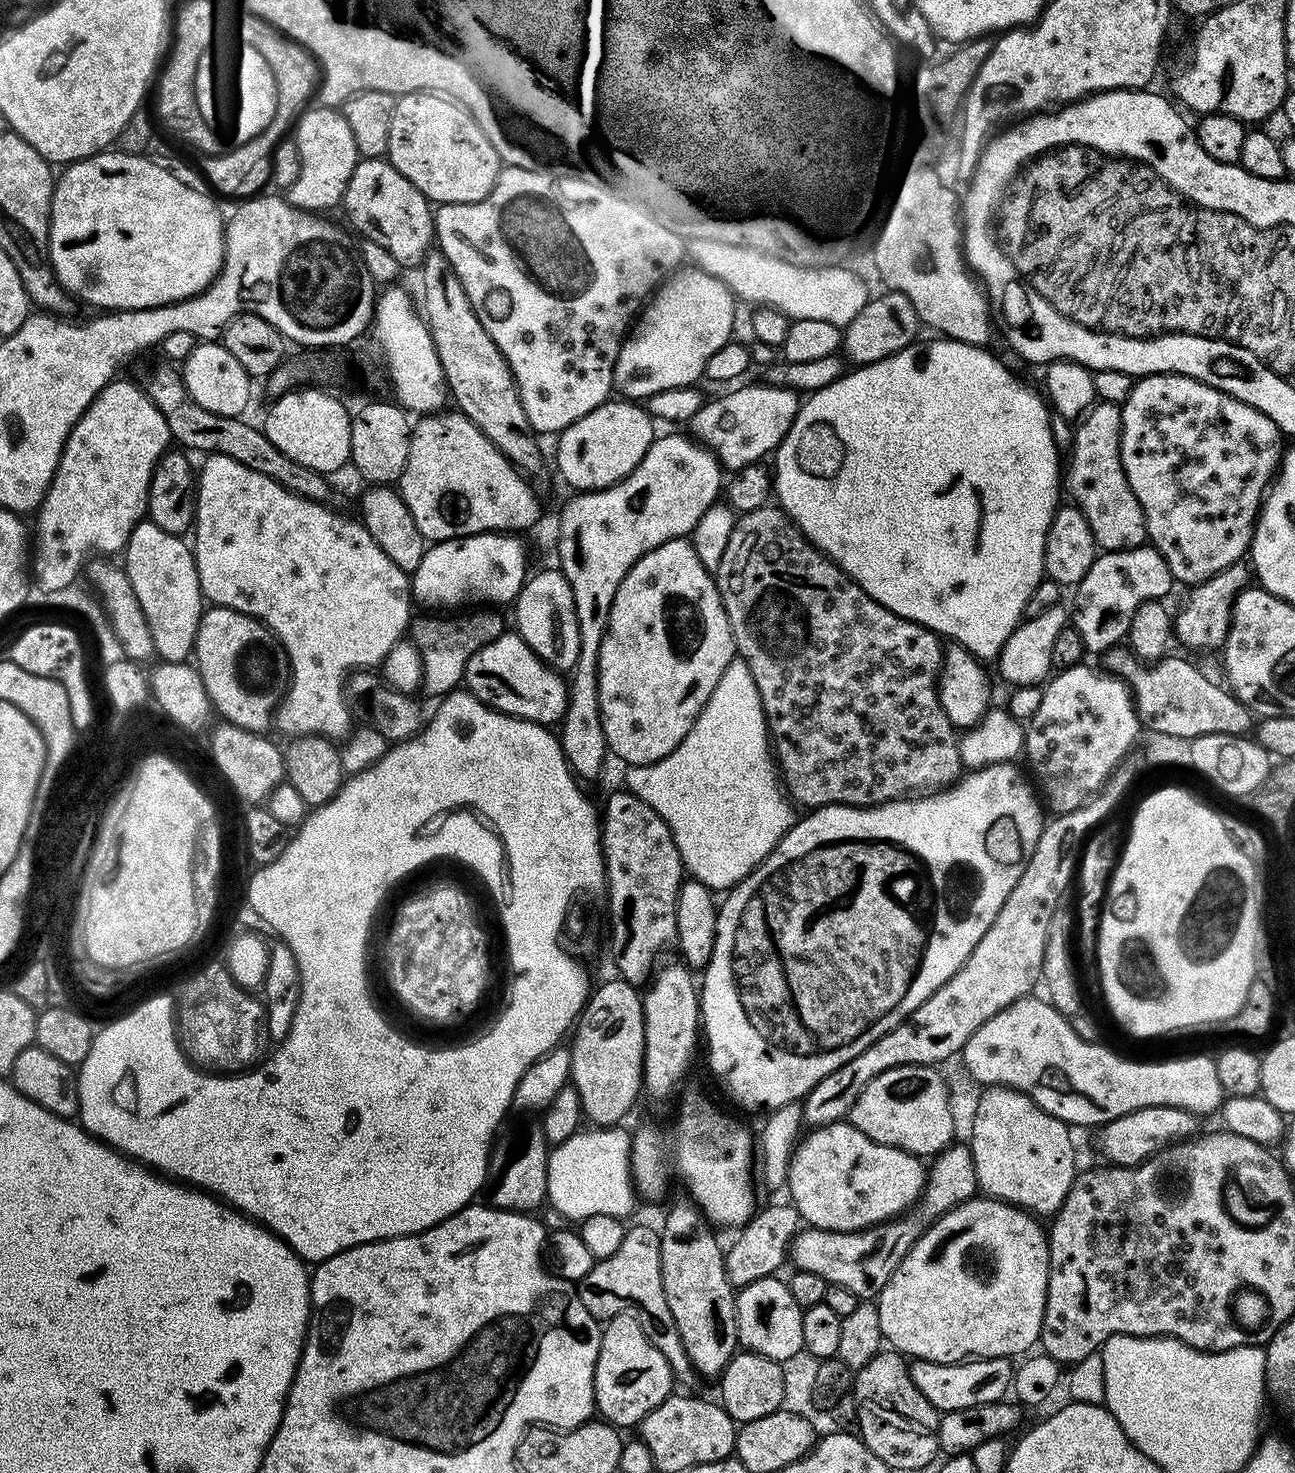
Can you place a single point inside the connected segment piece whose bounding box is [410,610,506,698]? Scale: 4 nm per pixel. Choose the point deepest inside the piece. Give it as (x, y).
(446, 643)

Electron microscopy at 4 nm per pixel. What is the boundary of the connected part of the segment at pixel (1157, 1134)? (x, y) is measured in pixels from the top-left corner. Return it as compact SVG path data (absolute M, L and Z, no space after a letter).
M1150 1106L1139 1108L1125 1116L1114 1118L1099 1129L1100 1152L1105 1156L1107 1163L1122 1168L1133 1168L1142 1164L1148 1157L1182 1140L1197 1135L1197 1113L1187 1112L1181 1108L1167 1108L1166 1106Z

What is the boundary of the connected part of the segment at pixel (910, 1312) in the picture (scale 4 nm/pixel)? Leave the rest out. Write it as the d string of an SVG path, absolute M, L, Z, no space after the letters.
M991 1198L970 1199L965 1204L959 1204L957 1208L952 1208L944 1213L943 1216L936 1217L921 1231L920 1237L912 1243L911 1250L902 1258L898 1270L894 1270L890 1282L886 1282L880 1295L875 1297L878 1323L882 1325L885 1341L905 1357L942 1362L943 1364L959 1364L961 1360L969 1358L985 1360L999 1356L1020 1358L1031 1353L1037 1347L1040 1339L1042 1318L1046 1310L1046 1294L1048 1293L1048 1232L1040 1229L1039 1223L1041 1224L1041 1221L1033 1213L1026 1212L1022 1208L1015 1208L1012 1204L1007 1204L1005 1200Z

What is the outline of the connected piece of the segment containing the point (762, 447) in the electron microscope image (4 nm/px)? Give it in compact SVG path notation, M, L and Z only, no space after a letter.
M767 382L760 384L748 384L737 392L728 392L721 400L709 399L694 414L690 421L691 435L705 448L711 448L716 453L716 459L720 461L725 469L735 470L745 468L751 464L763 461L764 455L775 453L776 447L784 441L794 418L800 413L802 403L801 393L793 388L774 386Z

